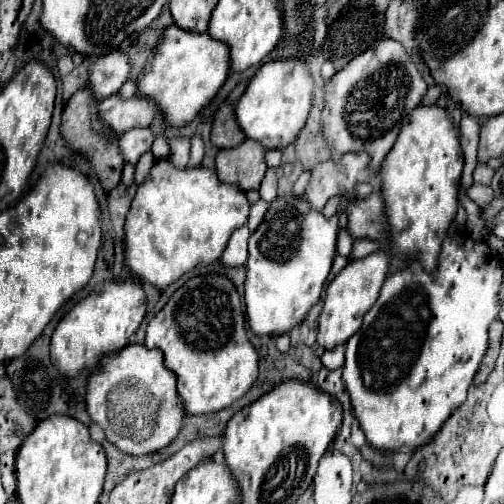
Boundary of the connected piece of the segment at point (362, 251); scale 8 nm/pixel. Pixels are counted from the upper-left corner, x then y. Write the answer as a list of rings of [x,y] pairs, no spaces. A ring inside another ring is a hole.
[[[356,239],[354,241],[354,247],[352,247],[352,253],[350,253],[350,261],[352,259],[358,259],[358,257],[366,257],[374,251],[380,251],[380,243],[378,241],[372,241],[372,239]]]

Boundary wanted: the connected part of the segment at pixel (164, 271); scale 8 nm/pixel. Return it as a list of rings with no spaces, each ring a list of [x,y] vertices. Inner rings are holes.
[[[160,159],[150,177],[138,187],[132,207],[126,217],[124,233],[126,233],[126,249],[124,249],[124,265],[126,269],[140,281],[154,285],[156,289],[164,289],[170,283],[178,281],[186,271],[198,265],[210,265],[220,259],[222,251],[234,229],[242,227],[248,221],[250,203],[246,193],[234,189],[234,185],[224,185],[218,181],[214,169],[176,169],[168,159]]]

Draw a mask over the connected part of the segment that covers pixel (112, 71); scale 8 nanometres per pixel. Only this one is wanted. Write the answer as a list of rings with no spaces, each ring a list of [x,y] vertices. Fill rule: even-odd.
[[[122,51],[108,53],[96,59],[88,71],[88,87],[98,101],[116,95],[122,83],[130,77],[130,63],[128,55]]]

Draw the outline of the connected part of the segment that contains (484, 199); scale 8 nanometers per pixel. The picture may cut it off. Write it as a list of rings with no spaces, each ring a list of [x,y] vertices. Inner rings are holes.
[[[472,185],[472,187],[468,189],[468,197],[470,197],[476,205],[484,207],[488,201],[492,201],[492,187],[490,187],[490,185]]]

